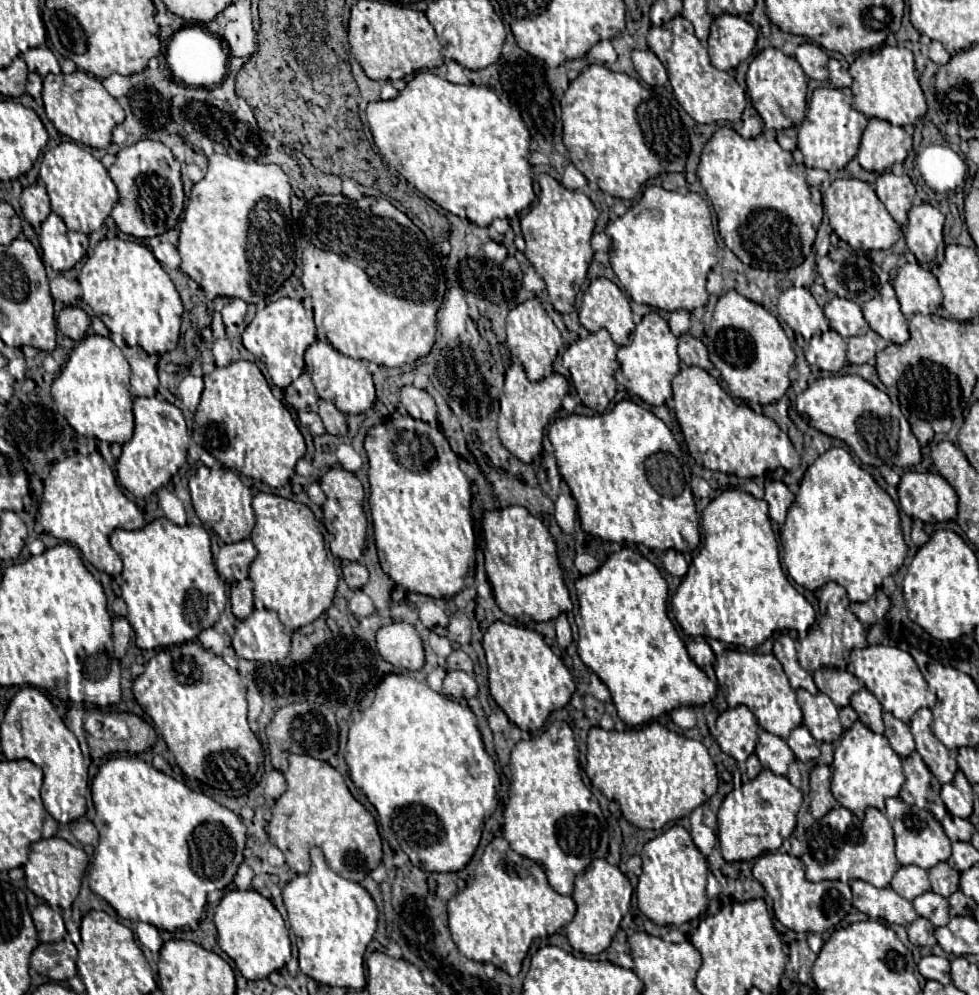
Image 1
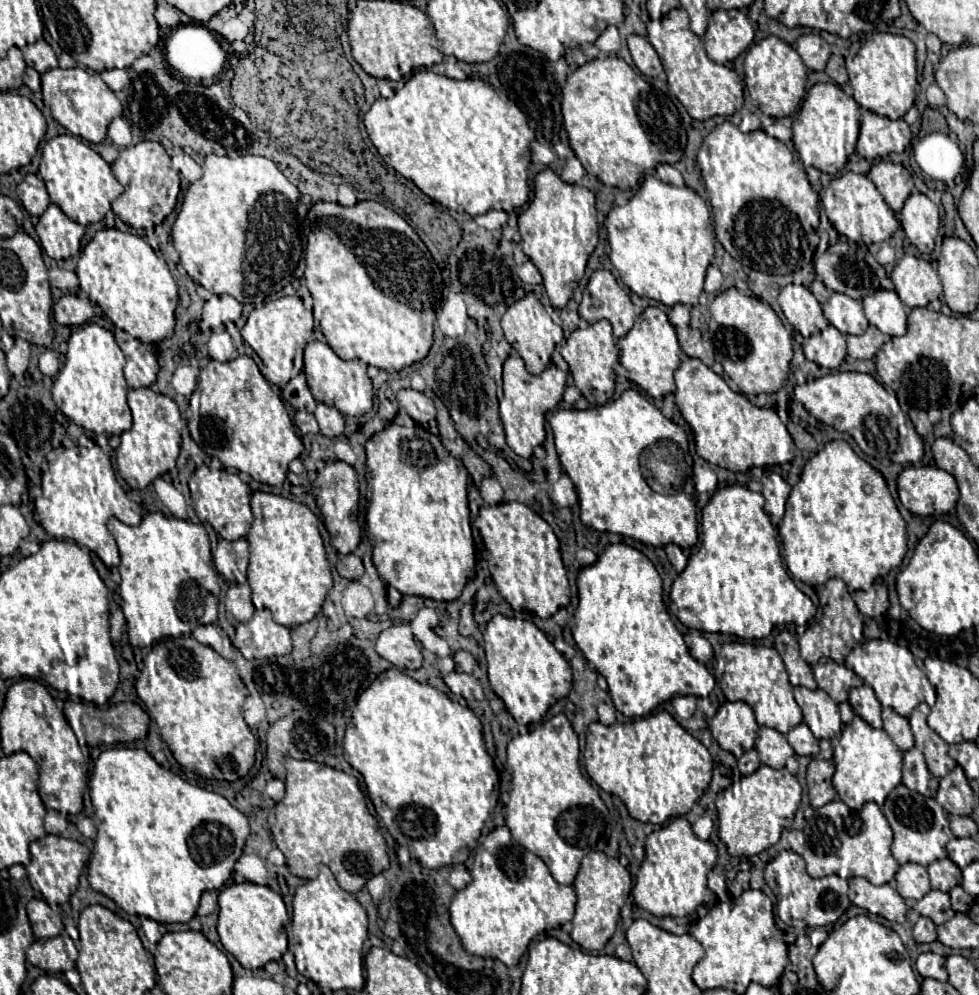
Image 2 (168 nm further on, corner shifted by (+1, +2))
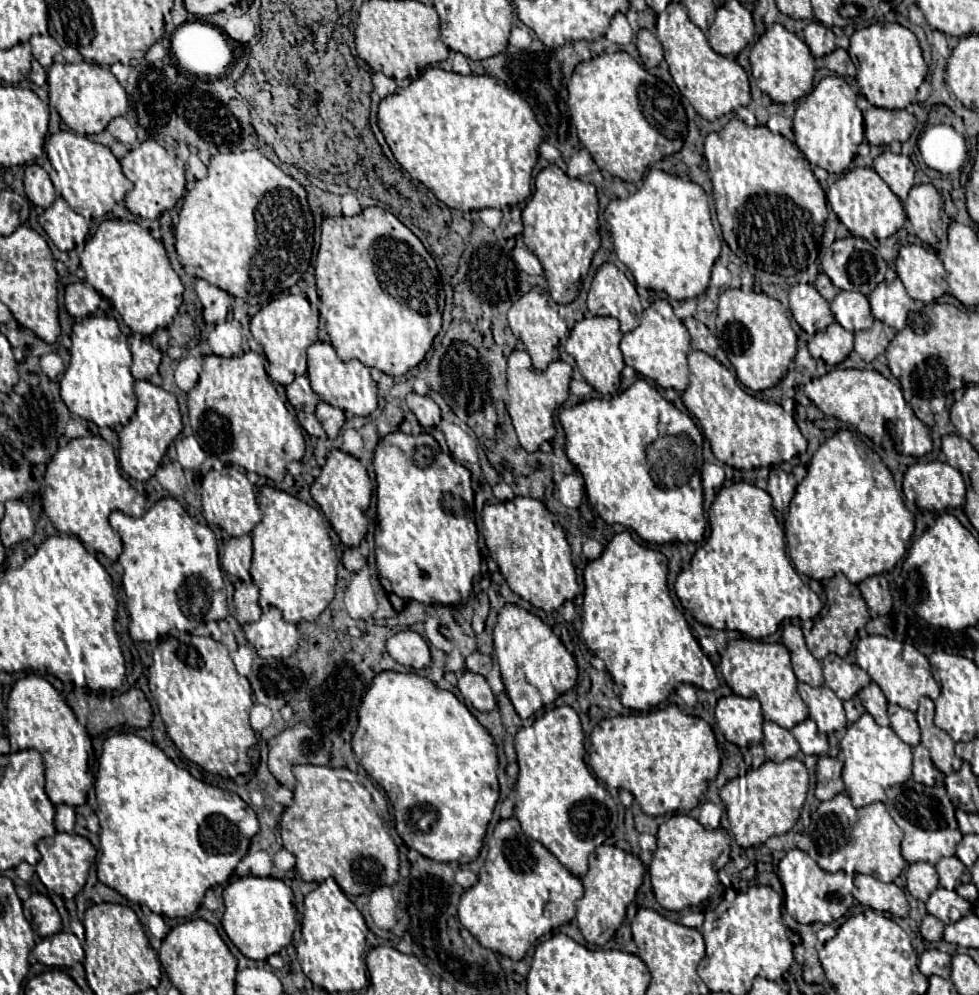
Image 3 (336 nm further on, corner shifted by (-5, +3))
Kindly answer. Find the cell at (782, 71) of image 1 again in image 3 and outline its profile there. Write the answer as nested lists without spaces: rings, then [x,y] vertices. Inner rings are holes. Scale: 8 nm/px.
[[[772,25],[766,29],[766,33],[754,43],[752,53],[750,53],[750,63],[752,63],[752,75],[758,83],[758,89],[766,93],[774,103],[786,105],[786,103],[796,103],[808,91],[812,89],[814,81],[814,57],[806,43],[784,29],[782,25]]]

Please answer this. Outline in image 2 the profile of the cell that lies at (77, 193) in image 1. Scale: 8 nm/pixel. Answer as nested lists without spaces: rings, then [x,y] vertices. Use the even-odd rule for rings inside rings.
[[[70,134],[54,136],[44,144],[38,175],[45,183],[50,200],[60,206],[70,220],[76,220],[82,226],[100,222],[110,210],[110,204],[124,192],[122,184],[114,178],[110,164],[88,143]]]

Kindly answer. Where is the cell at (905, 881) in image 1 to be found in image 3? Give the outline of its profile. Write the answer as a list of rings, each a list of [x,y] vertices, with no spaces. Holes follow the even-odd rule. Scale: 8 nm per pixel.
[[[920,861],[920,863],[912,863],[908,867],[906,889],[914,899],[926,901],[936,887],[938,887],[938,873],[936,873],[934,865]]]

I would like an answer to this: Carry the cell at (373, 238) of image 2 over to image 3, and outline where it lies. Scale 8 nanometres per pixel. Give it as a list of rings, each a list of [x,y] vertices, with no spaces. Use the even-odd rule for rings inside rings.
[[[374,205],[354,217],[326,217],[322,221],[315,279],[322,303],[320,319],[342,361],[358,359],[368,367],[378,367],[386,375],[404,375],[426,357],[442,323],[436,303],[440,273],[422,241],[396,215]]]

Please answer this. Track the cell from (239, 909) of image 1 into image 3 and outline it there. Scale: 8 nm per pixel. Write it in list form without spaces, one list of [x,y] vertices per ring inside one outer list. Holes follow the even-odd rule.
[[[240,877],[224,889],[222,897],[226,905],[222,927],[244,957],[266,961],[270,955],[280,953],[288,943],[292,943],[292,933],[296,929],[296,909],[294,895],[284,881],[274,877]]]

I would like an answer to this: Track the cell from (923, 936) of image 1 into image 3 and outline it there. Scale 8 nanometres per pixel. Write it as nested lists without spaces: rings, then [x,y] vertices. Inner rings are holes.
[[[926,915],[920,925],[920,933],[926,941],[940,941],[944,933],[944,923],[932,915]]]

